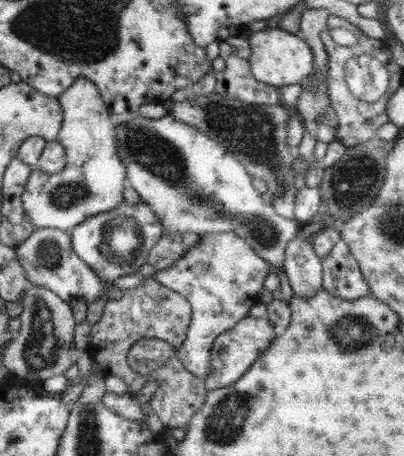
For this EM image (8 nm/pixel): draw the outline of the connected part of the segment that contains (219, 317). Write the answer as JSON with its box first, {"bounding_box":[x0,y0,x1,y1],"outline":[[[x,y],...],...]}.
{"bounding_box":[151,232,270,379],"outline":[[[227,232],[206,233],[204,237],[191,245],[173,266],[158,270],[151,276],[159,284],[182,294],[191,305],[192,318],[185,335],[186,339],[175,350],[176,357],[191,374],[201,379],[209,374],[213,341],[247,316],[249,309],[259,302],[257,295],[263,290],[263,281],[268,274],[270,274],[268,262],[259,258],[259,255],[234,232]]]}

